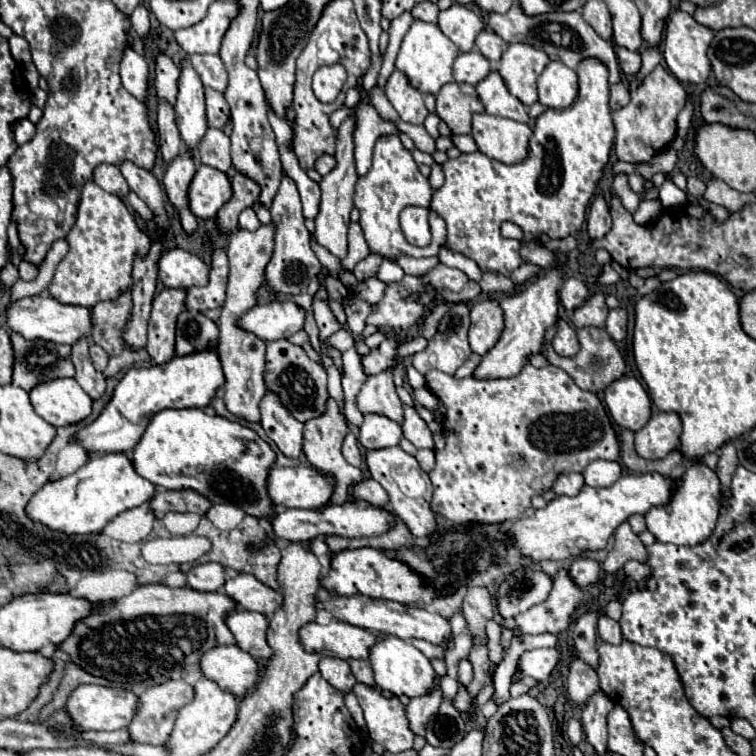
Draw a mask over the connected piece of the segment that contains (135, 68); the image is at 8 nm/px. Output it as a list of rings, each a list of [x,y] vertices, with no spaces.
[[[130,47],[124,53],[122,59],[122,83],[124,87],[142,103],[146,103],[148,99],[148,63],[144,61],[144,57],[140,57],[136,51],[132,51]]]

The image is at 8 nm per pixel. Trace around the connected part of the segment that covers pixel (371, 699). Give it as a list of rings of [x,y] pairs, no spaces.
[[[356,683],[352,691],[364,711],[370,739],[390,753],[402,753],[412,747],[412,731],[406,719],[406,709],[396,695],[384,697],[380,687],[364,683]]]

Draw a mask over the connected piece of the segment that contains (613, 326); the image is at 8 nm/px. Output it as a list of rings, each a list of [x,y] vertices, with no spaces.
[[[612,309],[606,319],[606,331],[614,341],[622,341],[626,337],[626,311]]]

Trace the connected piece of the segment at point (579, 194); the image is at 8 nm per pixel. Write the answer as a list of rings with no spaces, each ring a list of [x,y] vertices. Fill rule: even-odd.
[[[588,57],[578,63],[576,75],[578,75],[578,87],[580,87],[576,101],[568,109],[546,109],[536,119],[534,133],[530,139],[530,153],[526,161],[516,165],[504,165],[476,151],[468,155],[462,153],[458,159],[448,159],[442,165],[446,179],[442,189],[434,191],[430,209],[442,215],[442,219],[446,221],[446,227],[448,227],[446,247],[474,259],[482,271],[496,271],[508,277],[510,271],[522,265],[522,259],[518,253],[520,241],[506,239],[500,233],[500,225],[504,221],[516,223],[522,229],[524,239],[532,241],[532,239],[538,239],[540,233],[546,233],[550,239],[572,235],[582,227],[586,219],[586,207],[596,193],[596,183],[602,177],[600,171],[604,169],[610,157],[610,149],[614,143],[614,123],[608,107],[608,91],[610,91],[608,67],[600,59]]]

